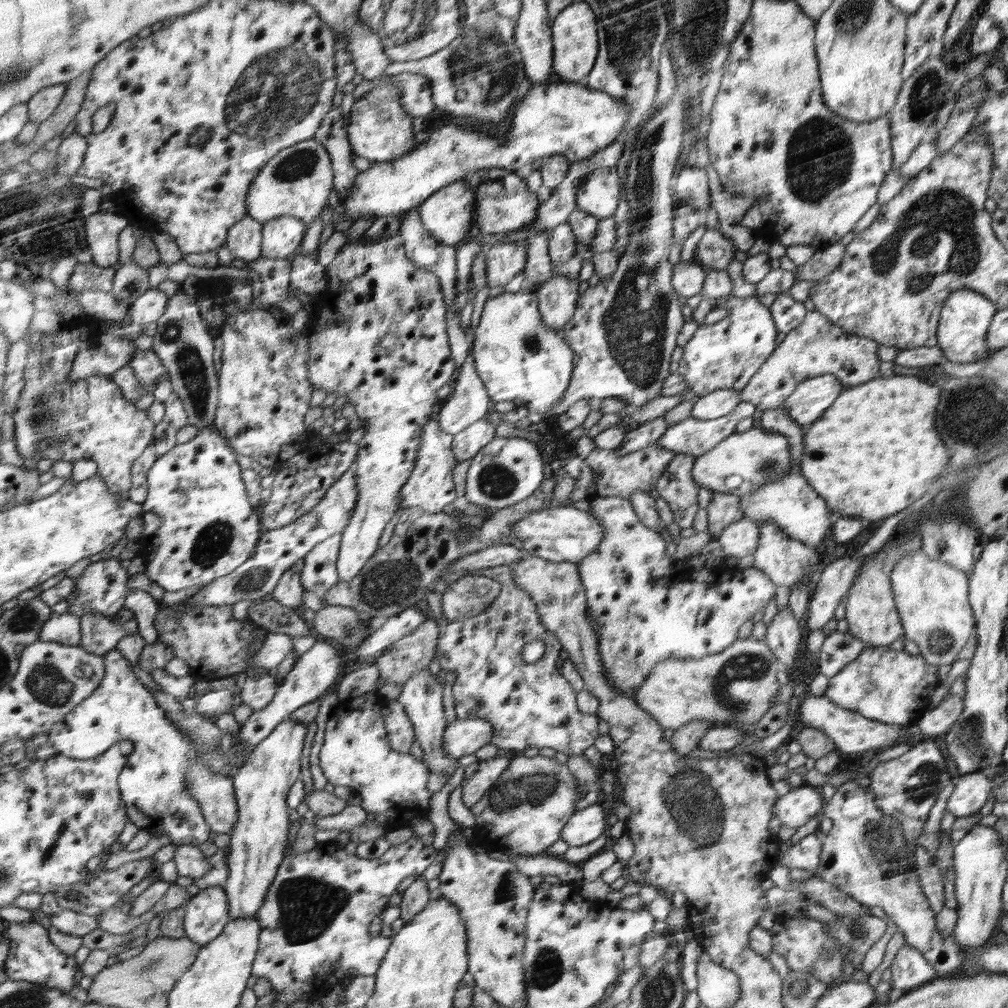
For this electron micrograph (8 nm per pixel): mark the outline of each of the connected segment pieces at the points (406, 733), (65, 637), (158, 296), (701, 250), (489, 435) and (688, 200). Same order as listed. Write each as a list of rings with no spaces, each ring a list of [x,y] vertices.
[[[398,700],[386,703],[384,708],[384,726],[396,752],[408,752],[414,744],[414,725],[403,704]]]
[[[69,612],[52,614],[52,618],[48,620],[40,634],[40,640],[80,645],[83,641],[82,618]]]
[[[151,288],[132,305],[131,323],[146,327],[153,322],[159,323],[168,310],[170,300],[162,290]]]
[[[707,229],[695,250],[695,261],[700,270],[707,273],[711,270],[726,269],[734,259],[736,245],[720,231]]]
[[[482,418],[454,435],[454,454],[457,461],[471,459],[494,439],[496,425]]]
[[[693,163],[682,169],[676,178],[675,190],[682,205],[690,204],[701,208],[702,211],[710,208],[711,193],[708,174]]]

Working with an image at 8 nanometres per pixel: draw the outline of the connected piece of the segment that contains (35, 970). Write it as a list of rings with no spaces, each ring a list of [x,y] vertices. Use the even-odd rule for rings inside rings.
[[[5,919],[3,927],[1,934],[6,940],[10,940],[11,944],[6,961],[6,973],[10,979],[28,980],[40,986],[59,987],[64,994],[72,991],[76,972],[83,969],[83,966],[78,966],[75,956],[66,955],[52,942],[48,928],[34,920],[15,922]]]

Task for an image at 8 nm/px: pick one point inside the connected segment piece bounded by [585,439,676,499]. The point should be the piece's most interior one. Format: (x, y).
(619, 475)

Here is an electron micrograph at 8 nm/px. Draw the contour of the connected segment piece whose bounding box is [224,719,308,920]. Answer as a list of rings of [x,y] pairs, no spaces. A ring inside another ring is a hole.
[[[284,720],[262,743],[258,743],[256,748],[252,749],[245,763],[238,768],[236,776],[234,776],[238,812],[236,827],[231,832],[232,840],[230,840],[229,856],[226,864],[229,874],[224,884],[226,894],[230,898],[231,920],[256,917],[256,912],[264,904],[266,892],[268,892],[270,884],[274,882],[282,860],[286,858],[286,852],[288,852],[288,846],[290,846],[290,842],[288,842],[288,832],[290,832],[288,796],[290,796],[291,787],[301,776],[300,760],[307,731],[306,724],[302,724],[302,722]]]

